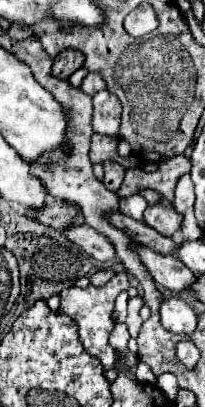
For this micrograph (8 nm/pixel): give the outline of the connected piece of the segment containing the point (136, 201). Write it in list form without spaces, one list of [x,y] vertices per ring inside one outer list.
[[[132,194],[128,198],[120,198],[120,202],[118,202],[120,212],[130,216],[130,218],[134,218],[134,220],[142,220],[142,214],[144,214],[146,206],[148,204],[146,204],[146,200],[140,194]]]

